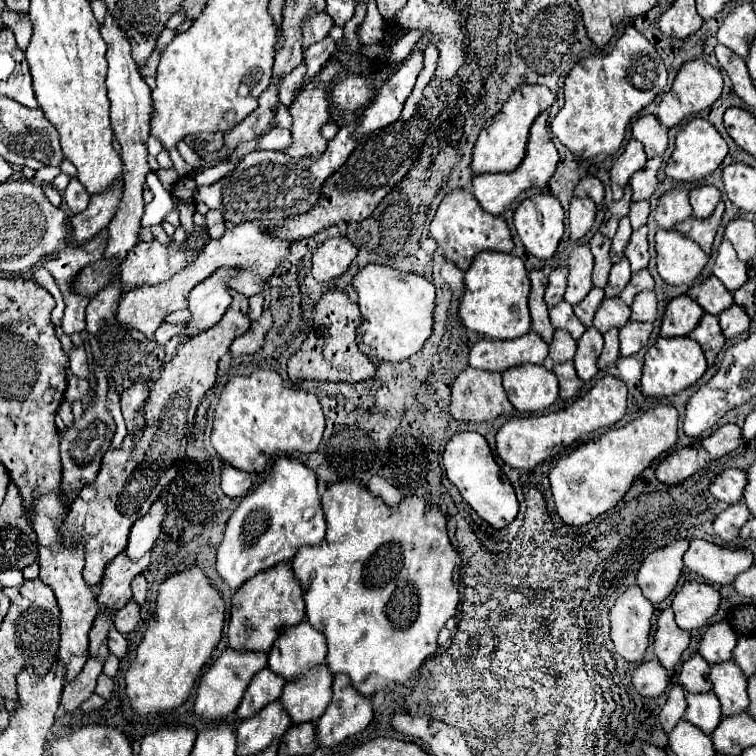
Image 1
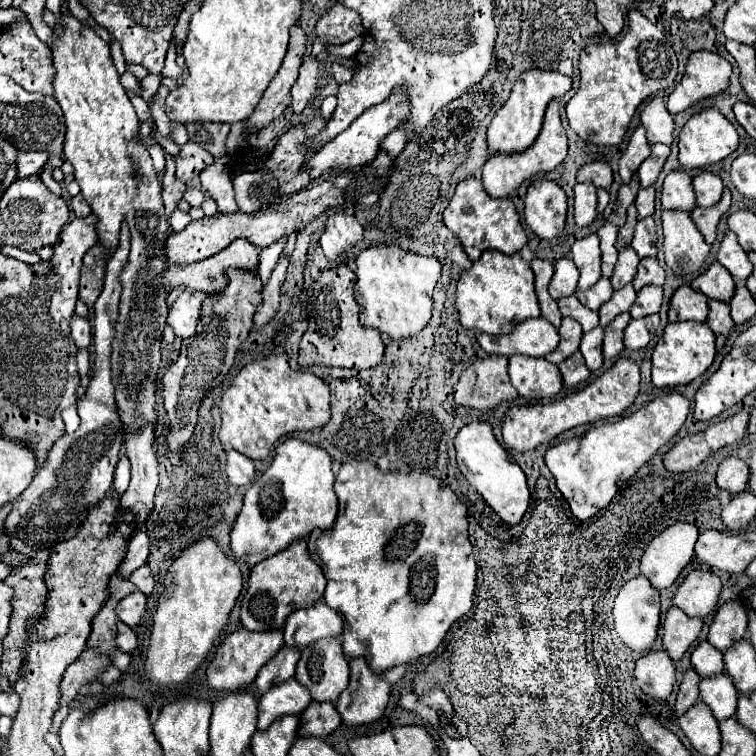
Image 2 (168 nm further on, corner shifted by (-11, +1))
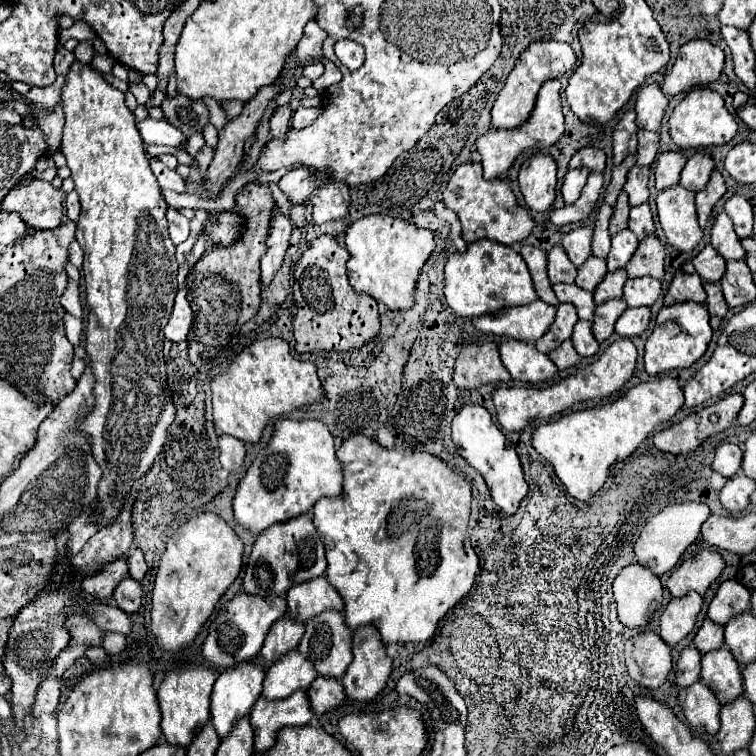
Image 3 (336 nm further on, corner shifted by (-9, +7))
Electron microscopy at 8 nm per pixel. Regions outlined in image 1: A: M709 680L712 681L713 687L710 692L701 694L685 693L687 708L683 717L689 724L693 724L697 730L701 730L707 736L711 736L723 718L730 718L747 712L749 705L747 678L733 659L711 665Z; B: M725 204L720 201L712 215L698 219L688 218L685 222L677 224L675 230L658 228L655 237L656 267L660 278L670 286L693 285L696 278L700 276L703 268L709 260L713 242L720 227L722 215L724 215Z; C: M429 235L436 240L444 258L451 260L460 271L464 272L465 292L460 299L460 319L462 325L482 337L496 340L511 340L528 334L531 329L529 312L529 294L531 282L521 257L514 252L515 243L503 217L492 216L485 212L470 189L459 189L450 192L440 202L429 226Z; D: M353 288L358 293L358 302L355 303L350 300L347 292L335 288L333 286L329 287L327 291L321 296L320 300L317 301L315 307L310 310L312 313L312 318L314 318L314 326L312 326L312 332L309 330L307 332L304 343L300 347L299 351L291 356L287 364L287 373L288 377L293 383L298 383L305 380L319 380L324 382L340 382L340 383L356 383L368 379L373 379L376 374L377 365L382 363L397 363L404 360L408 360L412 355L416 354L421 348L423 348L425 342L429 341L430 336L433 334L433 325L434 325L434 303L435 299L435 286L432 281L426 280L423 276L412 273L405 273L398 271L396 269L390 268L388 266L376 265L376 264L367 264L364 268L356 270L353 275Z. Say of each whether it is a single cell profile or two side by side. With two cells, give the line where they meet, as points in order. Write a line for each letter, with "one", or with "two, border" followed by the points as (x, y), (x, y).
A: two, border (711, 690), (719, 702), (720, 713), (723, 717)
B: two, border (675, 229), (689, 237), (708, 255)
C: two, border (513, 252), (495, 251), (493, 249), (480, 251), (473, 258), (465, 272)
D: two, border (357, 303), (360, 323), (356, 328), (356, 345), (376, 365)

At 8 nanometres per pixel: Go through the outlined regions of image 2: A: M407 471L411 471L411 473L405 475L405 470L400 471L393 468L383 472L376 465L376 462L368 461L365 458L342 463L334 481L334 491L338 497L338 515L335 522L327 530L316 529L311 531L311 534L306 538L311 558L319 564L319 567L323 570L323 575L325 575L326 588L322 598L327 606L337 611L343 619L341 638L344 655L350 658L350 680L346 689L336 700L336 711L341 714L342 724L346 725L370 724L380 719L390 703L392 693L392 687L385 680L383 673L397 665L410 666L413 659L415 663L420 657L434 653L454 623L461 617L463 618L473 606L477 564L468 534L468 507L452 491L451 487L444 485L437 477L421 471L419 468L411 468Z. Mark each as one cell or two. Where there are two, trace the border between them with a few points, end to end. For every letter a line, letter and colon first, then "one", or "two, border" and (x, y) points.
A: two, border (350, 659), (362, 657), (375, 673), (382, 674)

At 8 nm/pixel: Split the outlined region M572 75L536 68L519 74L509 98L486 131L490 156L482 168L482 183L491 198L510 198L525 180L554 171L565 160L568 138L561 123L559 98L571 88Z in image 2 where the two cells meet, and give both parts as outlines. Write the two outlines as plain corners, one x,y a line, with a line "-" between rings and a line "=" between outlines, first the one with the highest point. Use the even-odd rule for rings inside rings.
536,68
526,69
519,74
509,94
509,98
493,116
486,131
490,154
518,154
526,151
539,136
545,110
555,98
563,97
571,88
572,75
560,71
547,71
=
559,98
553,99
545,110
541,131
535,142
526,151
518,154
490,154
482,168
482,183
491,198
510,198
525,180
536,178
554,171
565,160
568,150
568,138
561,123

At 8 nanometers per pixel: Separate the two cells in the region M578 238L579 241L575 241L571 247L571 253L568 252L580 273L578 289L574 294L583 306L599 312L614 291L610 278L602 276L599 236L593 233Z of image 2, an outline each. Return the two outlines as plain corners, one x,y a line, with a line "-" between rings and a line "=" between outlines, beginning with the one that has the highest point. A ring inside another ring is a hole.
595,233
578,238
579,241
573,243
571,253
568,252
568,255
580,273
578,288
587,290
594,287
602,276
600,240
=
601,276
594,287
589,287
587,290
580,290
578,288
574,294
583,306
588,307
591,311
599,312
603,303
611,299
613,291
614,289
610,278
603,278
603,276

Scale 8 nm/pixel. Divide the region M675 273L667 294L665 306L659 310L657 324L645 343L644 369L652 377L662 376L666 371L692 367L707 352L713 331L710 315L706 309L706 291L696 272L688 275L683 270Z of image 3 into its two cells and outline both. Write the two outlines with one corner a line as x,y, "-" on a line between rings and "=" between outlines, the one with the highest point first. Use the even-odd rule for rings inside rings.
683,270
675,273
673,282
671,283
667,294
665,295
665,306
670,307
689,301
697,304
705,304
706,291
702,285
702,279
696,272
688,275
=
689,301
670,307
663,306
656,320
657,327
649,335
644,346
644,369
650,376
658,377
666,371
692,367
707,352
714,330
711,328
706,304

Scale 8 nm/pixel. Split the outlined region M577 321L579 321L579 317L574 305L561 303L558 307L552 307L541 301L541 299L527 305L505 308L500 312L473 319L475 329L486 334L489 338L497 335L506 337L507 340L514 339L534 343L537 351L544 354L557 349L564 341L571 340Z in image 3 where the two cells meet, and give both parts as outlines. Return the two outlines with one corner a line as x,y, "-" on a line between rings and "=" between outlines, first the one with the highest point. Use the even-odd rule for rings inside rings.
538,299
527,305
505,308
500,312
474,318
478,332
506,337
507,340
536,343
548,333
555,322
557,307
552,307
=
561,303
556,310
555,322
548,333
535,343
535,348
540,353
548,354
557,349
564,341
571,340
575,325
579,321
576,307
569,303

